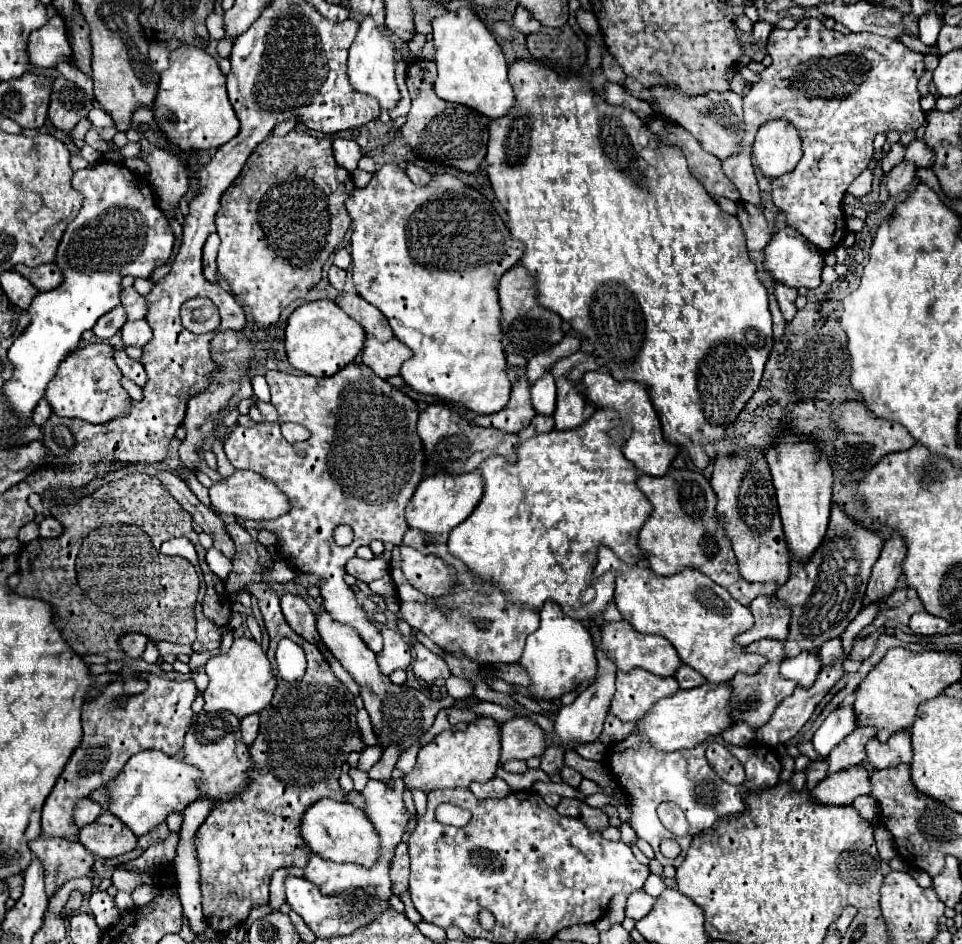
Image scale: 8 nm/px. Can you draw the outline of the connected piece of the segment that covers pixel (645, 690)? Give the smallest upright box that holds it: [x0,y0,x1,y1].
[609,669,679,721]

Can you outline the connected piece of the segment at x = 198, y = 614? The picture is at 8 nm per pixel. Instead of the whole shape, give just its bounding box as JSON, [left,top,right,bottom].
[193,584,230,651]

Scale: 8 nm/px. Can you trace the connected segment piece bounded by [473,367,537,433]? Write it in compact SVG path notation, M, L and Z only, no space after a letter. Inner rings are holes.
M525 367L507 369L507 375L513 383L509 403L495 415L477 415L473 419L475 425L495 427L505 433L519 433L537 415L537 411L531 407L531 383L527 383Z

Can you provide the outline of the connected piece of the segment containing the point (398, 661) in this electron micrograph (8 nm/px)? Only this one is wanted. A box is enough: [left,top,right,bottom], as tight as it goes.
[377,627,411,675]

